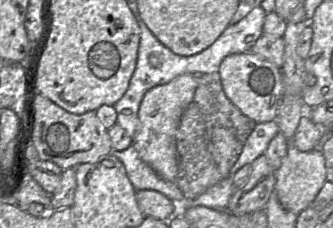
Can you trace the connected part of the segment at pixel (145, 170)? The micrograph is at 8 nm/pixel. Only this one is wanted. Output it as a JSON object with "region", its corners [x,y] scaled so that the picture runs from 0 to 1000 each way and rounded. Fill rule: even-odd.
{"region":[[[396,627],[381,654],[336,658],[375,732],[384,781],[405,833],[468,833],[526,886],[541,908],[556,908],[562,873],[526,794],[486,781],[453,728],[435,715]]]}

